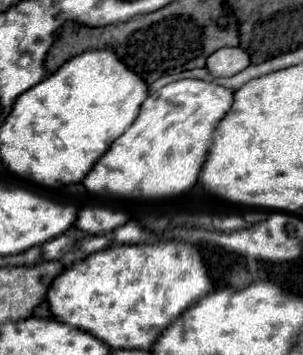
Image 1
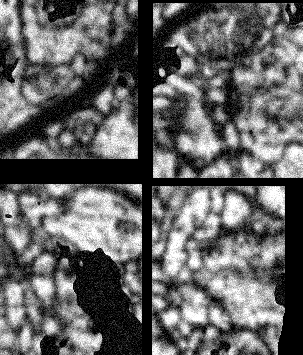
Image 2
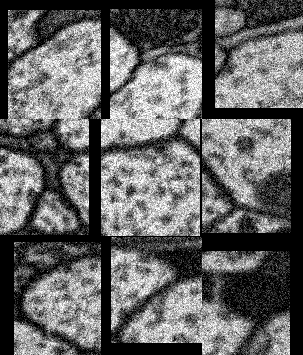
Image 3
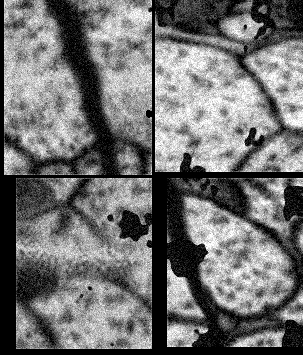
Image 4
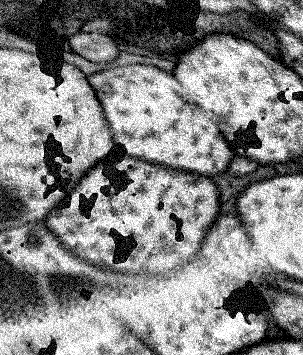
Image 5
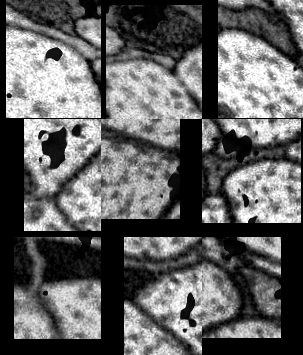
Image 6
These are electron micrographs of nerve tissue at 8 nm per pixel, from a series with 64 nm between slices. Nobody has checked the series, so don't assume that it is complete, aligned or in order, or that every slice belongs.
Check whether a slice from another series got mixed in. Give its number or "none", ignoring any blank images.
2

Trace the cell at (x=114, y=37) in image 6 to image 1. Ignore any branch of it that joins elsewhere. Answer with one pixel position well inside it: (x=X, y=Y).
(x=227, y=62)

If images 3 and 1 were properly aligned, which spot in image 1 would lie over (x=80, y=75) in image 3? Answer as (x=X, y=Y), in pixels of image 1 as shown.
(x=82, y=117)

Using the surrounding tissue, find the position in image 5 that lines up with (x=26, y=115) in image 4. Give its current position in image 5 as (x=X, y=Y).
(x=160, y=317)

